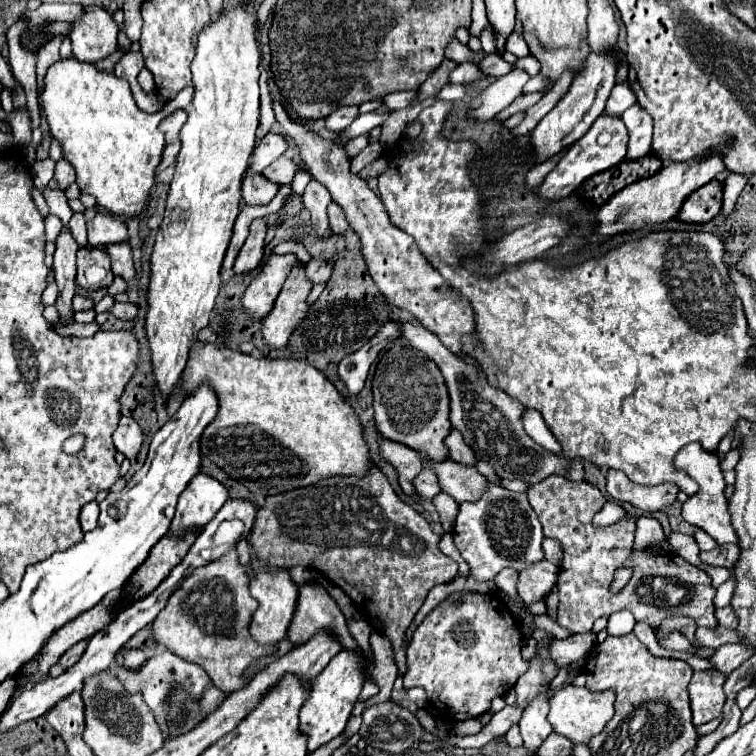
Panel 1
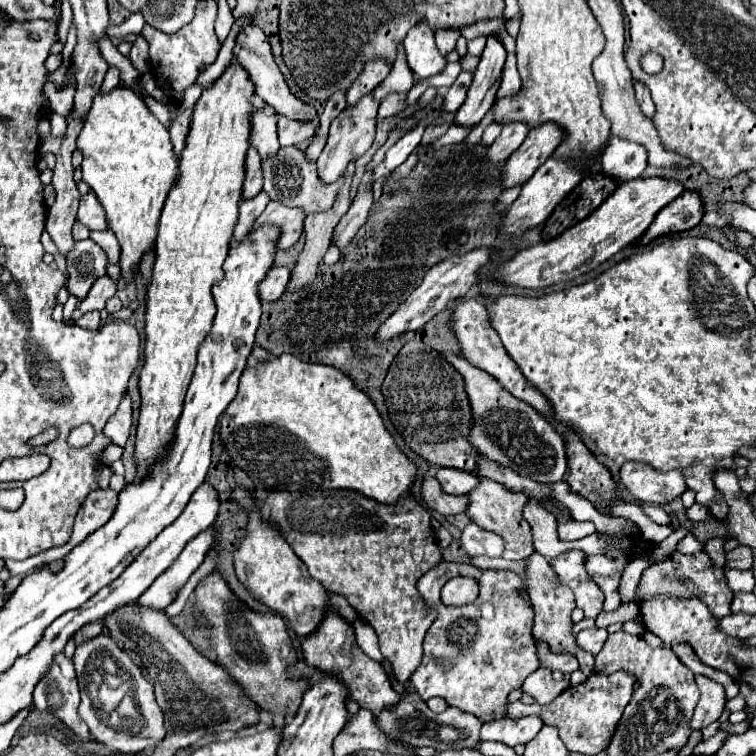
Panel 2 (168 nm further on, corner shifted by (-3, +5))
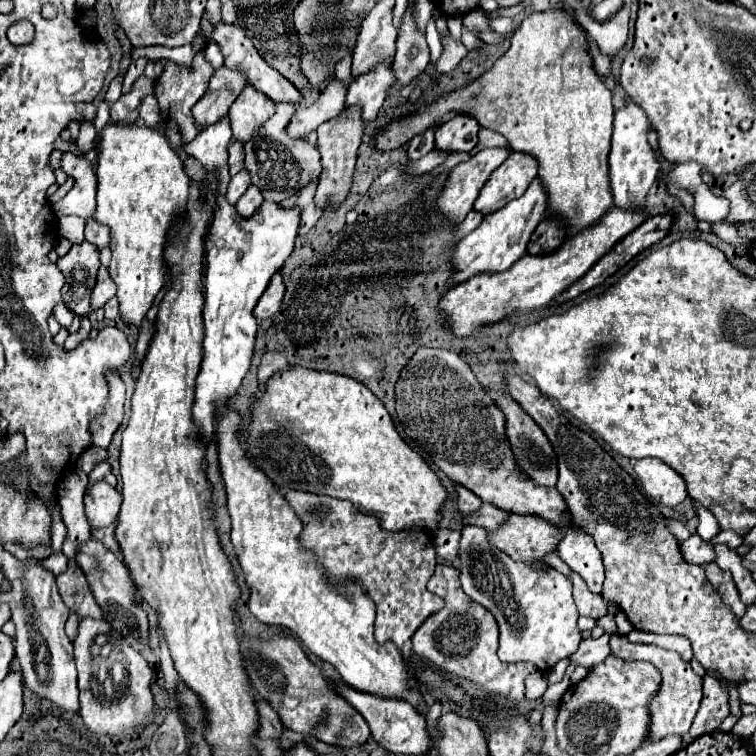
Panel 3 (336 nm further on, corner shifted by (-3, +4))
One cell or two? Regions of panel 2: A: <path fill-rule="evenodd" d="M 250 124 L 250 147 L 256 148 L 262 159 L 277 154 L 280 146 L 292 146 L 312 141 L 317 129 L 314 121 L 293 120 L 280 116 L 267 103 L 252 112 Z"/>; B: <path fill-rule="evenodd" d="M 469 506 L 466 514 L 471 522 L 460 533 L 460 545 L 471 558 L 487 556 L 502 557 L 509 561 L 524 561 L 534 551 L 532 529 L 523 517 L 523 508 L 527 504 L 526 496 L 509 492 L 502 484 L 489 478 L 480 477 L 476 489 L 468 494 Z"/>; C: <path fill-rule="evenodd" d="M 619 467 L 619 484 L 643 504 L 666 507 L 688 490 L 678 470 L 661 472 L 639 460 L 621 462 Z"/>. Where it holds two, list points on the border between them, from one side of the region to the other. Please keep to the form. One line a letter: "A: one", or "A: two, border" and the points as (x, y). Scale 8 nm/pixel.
A: two, border (280, 116), (277, 119), (277, 141), (280, 145)
B: two, border (471, 521), (485, 530), (492, 531), (501, 538), (503, 541), (501, 556)
C: one

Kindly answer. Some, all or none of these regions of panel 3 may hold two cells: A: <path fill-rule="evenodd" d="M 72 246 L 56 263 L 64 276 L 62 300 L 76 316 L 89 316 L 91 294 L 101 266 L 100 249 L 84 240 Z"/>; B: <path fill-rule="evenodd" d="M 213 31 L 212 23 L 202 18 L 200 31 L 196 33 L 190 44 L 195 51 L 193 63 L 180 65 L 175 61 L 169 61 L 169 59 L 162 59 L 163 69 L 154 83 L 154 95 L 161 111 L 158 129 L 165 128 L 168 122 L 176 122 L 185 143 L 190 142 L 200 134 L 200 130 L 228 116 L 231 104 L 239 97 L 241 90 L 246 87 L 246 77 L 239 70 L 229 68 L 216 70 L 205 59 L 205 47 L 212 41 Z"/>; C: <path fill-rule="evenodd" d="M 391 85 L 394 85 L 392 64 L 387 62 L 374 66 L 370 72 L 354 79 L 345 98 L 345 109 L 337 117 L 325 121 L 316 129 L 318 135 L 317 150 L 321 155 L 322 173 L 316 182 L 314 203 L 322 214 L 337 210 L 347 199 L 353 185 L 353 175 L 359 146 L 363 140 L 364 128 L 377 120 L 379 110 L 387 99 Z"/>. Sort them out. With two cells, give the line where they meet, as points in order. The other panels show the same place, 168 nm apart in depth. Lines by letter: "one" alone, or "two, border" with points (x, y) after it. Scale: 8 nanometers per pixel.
A: one
B: two, border (216, 70), (210, 76), (206, 90), (191, 107), (191, 116), (200, 129)
C: two, border (346, 108), (349, 105), (358, 105), (360, 107), (360, 118), (365, 126)

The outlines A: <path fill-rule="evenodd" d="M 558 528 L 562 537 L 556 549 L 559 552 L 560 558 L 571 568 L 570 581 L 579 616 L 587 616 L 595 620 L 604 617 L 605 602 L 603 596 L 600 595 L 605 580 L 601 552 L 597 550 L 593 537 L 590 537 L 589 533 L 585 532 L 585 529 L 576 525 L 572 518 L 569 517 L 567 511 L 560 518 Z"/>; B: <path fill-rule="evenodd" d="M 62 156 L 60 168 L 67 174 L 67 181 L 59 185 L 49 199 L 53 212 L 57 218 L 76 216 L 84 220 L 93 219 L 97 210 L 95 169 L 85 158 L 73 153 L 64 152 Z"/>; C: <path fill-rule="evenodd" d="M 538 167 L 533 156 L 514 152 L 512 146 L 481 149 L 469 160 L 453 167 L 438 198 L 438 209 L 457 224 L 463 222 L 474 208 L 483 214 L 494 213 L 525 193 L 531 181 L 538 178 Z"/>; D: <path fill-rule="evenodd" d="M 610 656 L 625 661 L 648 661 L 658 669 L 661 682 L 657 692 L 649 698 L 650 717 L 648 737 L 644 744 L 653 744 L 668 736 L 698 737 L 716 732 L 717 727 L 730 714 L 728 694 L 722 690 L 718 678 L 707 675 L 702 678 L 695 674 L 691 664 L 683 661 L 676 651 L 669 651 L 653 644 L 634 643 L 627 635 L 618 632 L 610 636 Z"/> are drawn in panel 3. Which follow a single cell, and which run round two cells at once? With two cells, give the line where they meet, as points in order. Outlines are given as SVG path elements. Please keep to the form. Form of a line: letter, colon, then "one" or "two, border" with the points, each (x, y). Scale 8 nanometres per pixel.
A: two, border (571, 571), (576, 572), (593, 592), (599, 594)
B: two, border (67, 176), (69, 175), (74, 180), (74, 183), (61, 198), (52, 204)
C: two, border (513, 151), (482, 185), (474, 200), (474, 207)
D: two, border (702, 678), (701, 700), (690, 724), (688, 736)

